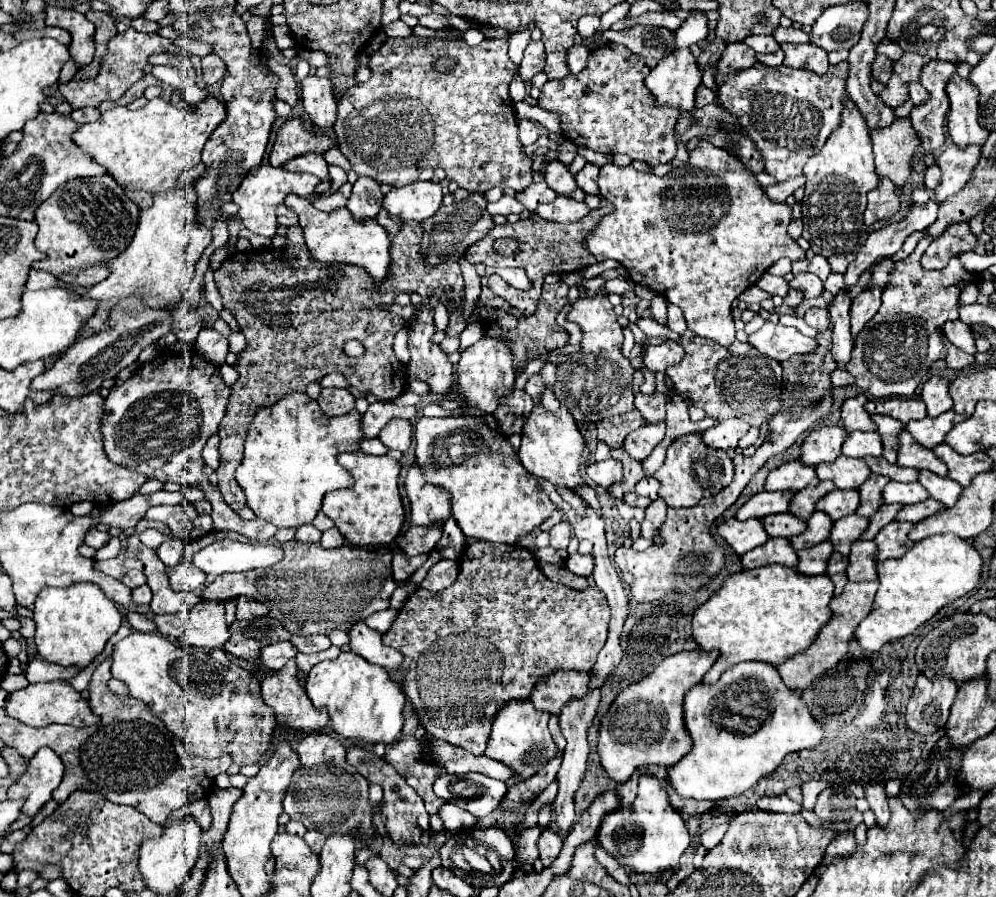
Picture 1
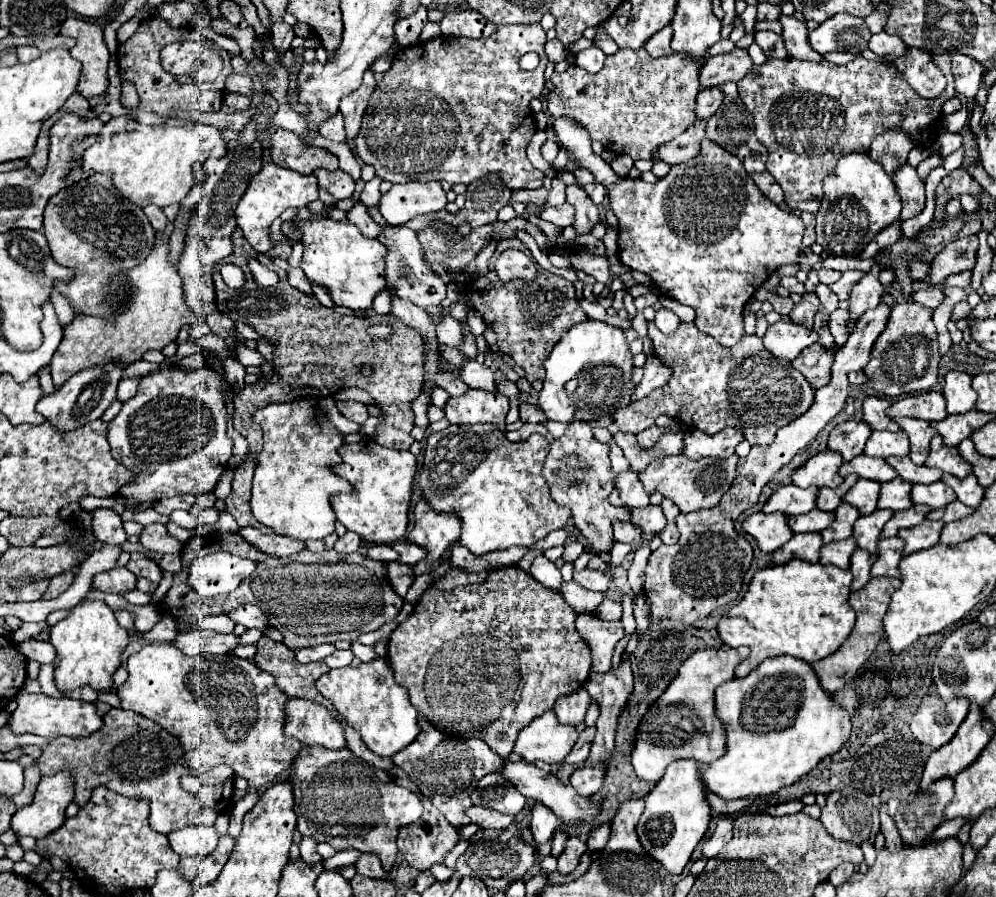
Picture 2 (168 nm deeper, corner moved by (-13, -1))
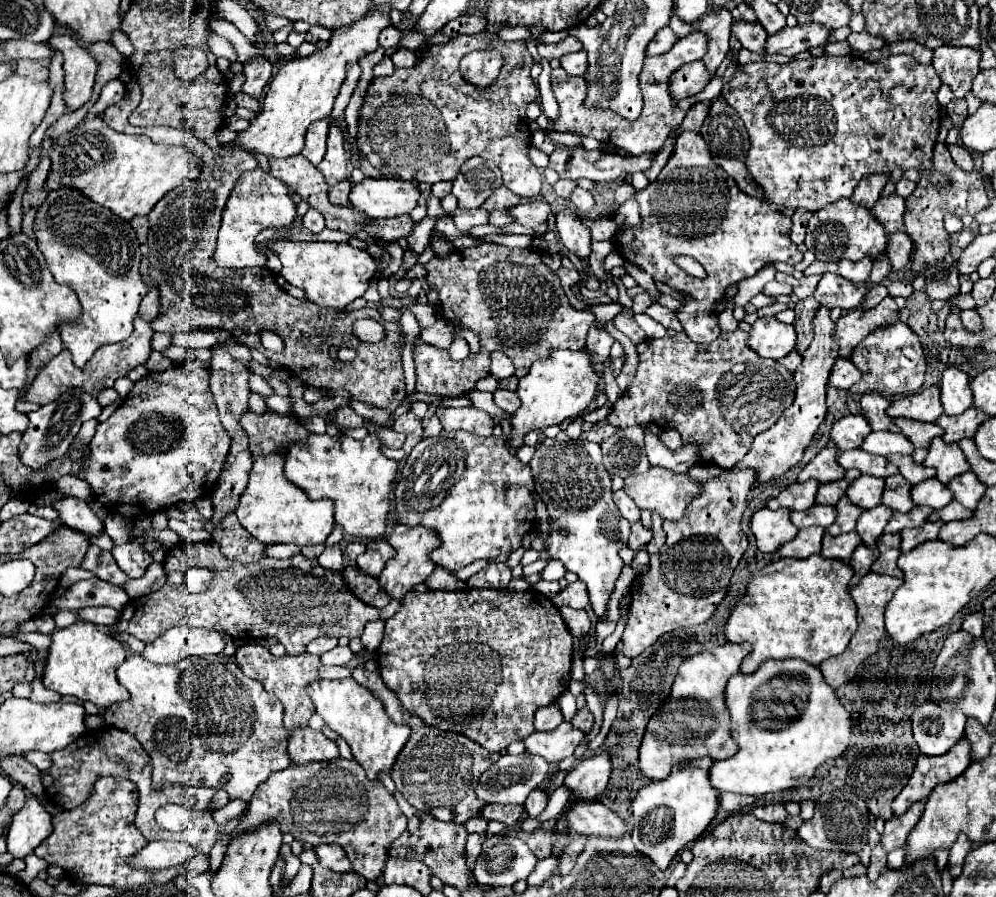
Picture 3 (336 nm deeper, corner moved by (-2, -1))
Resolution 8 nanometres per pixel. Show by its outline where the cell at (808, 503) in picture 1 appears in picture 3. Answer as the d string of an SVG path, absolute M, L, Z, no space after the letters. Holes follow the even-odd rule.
M849 469L849 471L845 471L845 477L841 481L833 481L833 483L821 485L819 491L817 491L815 503L819 503L819 505L835 505L845 495L849 483L855 481L859 475L861 473L857 469Z

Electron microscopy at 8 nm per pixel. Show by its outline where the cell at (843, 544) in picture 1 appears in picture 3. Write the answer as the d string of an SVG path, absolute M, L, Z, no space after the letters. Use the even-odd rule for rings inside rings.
M877 505L877 507L867 509L867 511L861 513L861 517L857 519L855 531L859 533L859 537L861 537L861 541L863 541L865 547L875 549L875 541L883 533L885 525L889 523L891 513L893 511L889 507L885 507L885 505Z

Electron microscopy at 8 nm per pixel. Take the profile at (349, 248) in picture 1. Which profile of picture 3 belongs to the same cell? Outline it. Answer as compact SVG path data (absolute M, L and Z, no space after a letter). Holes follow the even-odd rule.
M273 239L271 249L279 255L283 269L279 275L307 293L307 299L321 307L345 309L351 301L367 291L367 281L375 273L377 265L369 253L351 247L349 243L331 241L295 241L295 239Z

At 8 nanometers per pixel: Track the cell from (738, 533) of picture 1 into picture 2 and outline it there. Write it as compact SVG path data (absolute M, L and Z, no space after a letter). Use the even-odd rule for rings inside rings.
M752 513L750 517L744 519L742 525L746 533L750 533L758 541L764 553L774 553L794 535L792 529L788 527L788 519L784 513L772 513L772 515Z

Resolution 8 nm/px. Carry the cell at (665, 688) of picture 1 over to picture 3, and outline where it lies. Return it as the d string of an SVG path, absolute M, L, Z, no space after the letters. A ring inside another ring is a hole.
M725 643L711 651L687 657L681 663L671 693L663 701L661 709L651 717L639 747L639 769L647 779L661 781L673 767L687 761L701 757L717 761L727 759L737 751L737 743L733 743L729 735L729 713L725 711L723 697L727 679L739 673L739 665L749 651L751 647L747 645Z

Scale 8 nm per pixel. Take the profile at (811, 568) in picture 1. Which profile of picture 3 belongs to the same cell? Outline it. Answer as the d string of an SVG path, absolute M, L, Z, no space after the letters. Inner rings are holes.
M849 531L849 533L843 533L843 535L837 535L837 537L831 537L831 535L823 535L823 549L821 549L821 555L827 557L827 559L839 559L843 563L849 563L855 547L861 543L859 535L855 531Z

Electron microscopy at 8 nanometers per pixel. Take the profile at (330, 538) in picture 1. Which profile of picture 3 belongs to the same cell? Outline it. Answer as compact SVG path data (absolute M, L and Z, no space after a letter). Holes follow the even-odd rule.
M335 543L335 545L325 547L325 551L319 555L319 563L321 563L325 569L341 571L341 569L343 569L343 551L341 551L341 545Z

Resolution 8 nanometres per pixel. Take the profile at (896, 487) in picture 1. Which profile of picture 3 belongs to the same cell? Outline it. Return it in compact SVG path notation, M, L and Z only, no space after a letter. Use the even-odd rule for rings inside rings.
M927 479L911 487L911 499L915 505L941 509L953 501L953 493L939 479Z

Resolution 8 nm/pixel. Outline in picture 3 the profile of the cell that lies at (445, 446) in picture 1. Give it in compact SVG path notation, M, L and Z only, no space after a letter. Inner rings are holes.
M441 431L437 437L421 439L409 453L403 473L395 485L395 519L397 523L433 527L441 537L441 547L431 553L431 559L451 571L477 561L499 555L511 555L521 547L523 537L535 525L531 467L523 465L505 447L503 437L479 437L467 431Z

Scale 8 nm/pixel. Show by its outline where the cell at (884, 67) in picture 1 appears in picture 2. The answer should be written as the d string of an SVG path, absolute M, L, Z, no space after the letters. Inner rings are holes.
M910 47L904 57L894 59L894 65L918 95L936 99L944 93L946 77L942 75L940 67L932 63L932 55L928 55L926 51Z

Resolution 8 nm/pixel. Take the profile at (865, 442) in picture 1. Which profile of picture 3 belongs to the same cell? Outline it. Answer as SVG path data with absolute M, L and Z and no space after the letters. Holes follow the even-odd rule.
M877 431L871 433L869 437L865 437L861 449L865 449L871 455L891 455L891 453L899 453L899 455L911 455L913 453L913 445L909 441L905 441L905 437L901 433L891 433L891 431Z

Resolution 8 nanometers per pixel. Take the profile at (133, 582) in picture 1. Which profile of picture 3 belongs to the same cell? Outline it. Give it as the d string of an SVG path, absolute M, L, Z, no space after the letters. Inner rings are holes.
M135 541L125 543L125 545L117 545L111 549L117 565L129 575L129 577L143 577L149 563L153 561L153 557Z

